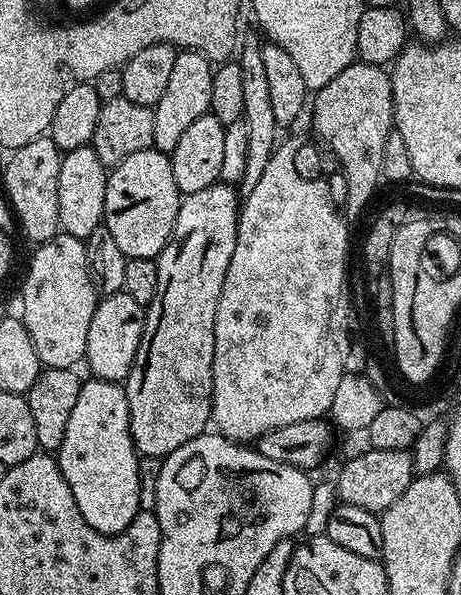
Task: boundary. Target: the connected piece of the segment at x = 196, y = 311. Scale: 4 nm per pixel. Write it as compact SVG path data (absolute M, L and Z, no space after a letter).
M222 181L209 185L209 189L201 189L201 193L182 196L171 240L157 256L157 297L153 297L145 309L147 320L141 345L133 369L125 380L131 436L140 456L166 457L173 453L173 449L181 449L185 441L193 441L193 437L204 434L211 423L215 318L221 289L225 285L225 273L237 241L240 206L236 188Z

